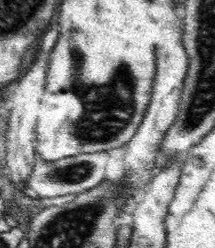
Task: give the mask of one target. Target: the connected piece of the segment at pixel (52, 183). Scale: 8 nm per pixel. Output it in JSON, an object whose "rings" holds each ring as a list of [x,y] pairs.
{"rings":[[[106,151],[80,153],[55,160],[53,163],[36,156],[25,190],[30,193],[32,198],[36,199],[64,196],[70,193],[80,194],[80,192],[92,190],[104,181],[104,170],[106,170],[108,158],[110,156],[106,154]]]}

